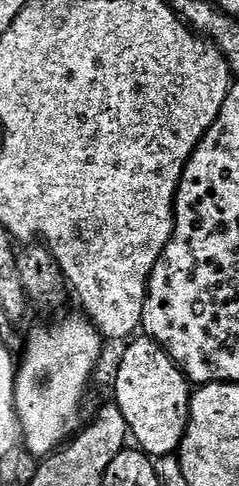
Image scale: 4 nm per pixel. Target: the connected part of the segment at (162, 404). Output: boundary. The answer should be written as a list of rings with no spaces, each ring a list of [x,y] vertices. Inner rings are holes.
[[[132,339],[126,345],[128,348],[119,360],[113,402],[125,416],[130,439],[136,440],[142,451],[152,458],[174,456],[180,451],[185,438],[193,388],[185,373],[156,340],[139,339]]]

